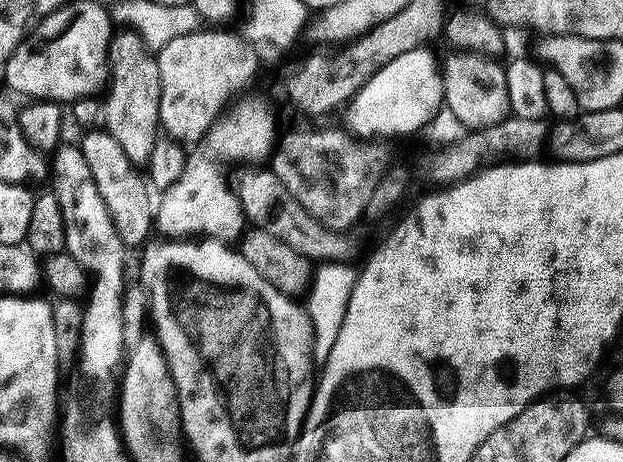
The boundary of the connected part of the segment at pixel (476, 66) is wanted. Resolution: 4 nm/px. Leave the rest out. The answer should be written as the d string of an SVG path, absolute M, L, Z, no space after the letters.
M455 52L452 55L452 58L445 62L443 70L443 92L446 109L454 112L457 115L457 120L461 120L461 124L468 131L484 130L505 121L511 114L511 105L509 104L509 88L505 88L504 67L496 59L484 58L479 54Z

